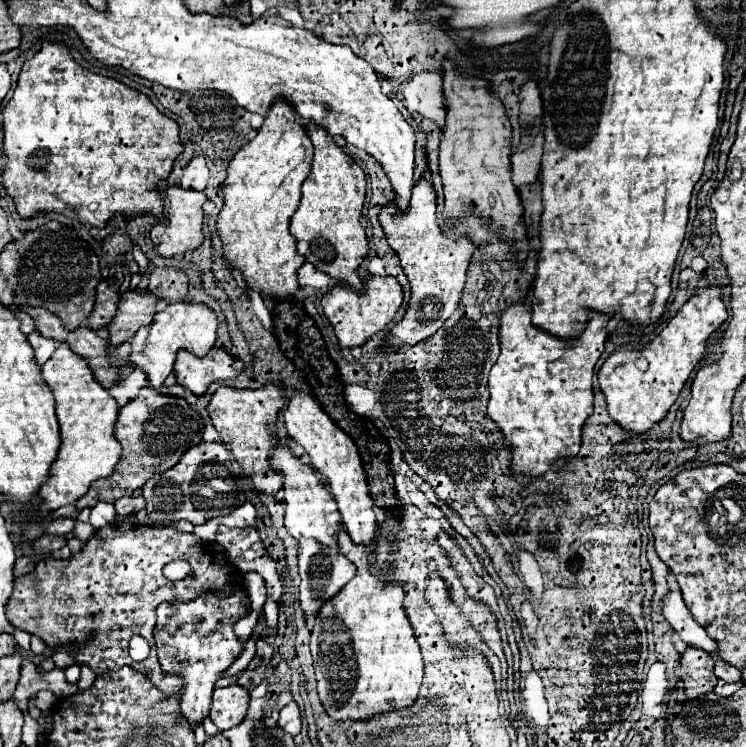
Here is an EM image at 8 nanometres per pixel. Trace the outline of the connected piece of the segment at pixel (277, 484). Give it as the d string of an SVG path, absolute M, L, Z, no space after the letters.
M267 470L267 472L253 472L251 480L255 484L255 490L261 492L261 494L275 494L283 486L281 476L277 476L271 470Z

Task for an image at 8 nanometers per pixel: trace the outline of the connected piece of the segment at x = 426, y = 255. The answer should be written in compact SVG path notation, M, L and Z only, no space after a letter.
M421 176L413 186L413 196L405 212L395 202L387 204L379 212L379 222L385 230L389 246L399 254L403 272L411 284L411 300L403 320L389 332L387 346L397 350L403 344L417 344L429 338L441 328L441 324L457 310L461 290L465 284L465 272L475 252L473 242L463 236L457 242L449 240L437 224L437 194L427 176Z

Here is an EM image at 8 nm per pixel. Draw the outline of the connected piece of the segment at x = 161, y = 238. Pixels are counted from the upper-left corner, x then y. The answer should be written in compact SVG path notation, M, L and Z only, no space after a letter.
M167 186L165 196L169 200L167 214L163 214L163 220L153 224L151 240L161 256L185 254L187 250L193 250L203 242L203 218L205 218L203 204L207 202L207 196L205 196L205 192L185 190L181 186Z

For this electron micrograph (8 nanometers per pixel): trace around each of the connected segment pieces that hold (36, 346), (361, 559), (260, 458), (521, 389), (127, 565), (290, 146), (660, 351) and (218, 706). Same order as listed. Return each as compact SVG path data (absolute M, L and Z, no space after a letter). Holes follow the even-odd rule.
M31 332L27 336L27 340L29 340L29 344L31 344L33 352L35 352L35 360L37 360L39 366L43 366L51 358L51 354L55 352L55 348L57 348L57 342L55 340L43 338L39 332Z
M345 530L339 532L337 540L339 540L339 552L357 566L357 574L317 612L311 630L311 654L317 676L317 692L327 714L335 720L347 720L347 718L363 720L377 712L411 706L417 698L425 664L413 626L403 608L403 598L405 598L403 584L397 580L383 582L383 576L393 574L393 568L387 568L383 574L373 574L371 548L363 544L355 544Z
M265 384L257 390L239 390L231 386L221 386L207 406L209 418L219 432L219 438L229 444L233 458L237 462L267 462L275 440L271 440L271 426L277 420L277 412L286 403L284 390L275 384Z
M519 300L507 306L499 316L499 344L501 354L489 372L489 406L487 412L491 420L497 422L497 428L503 430L505 440L513 448L513 474L521 478L541 476L547 472L553 460L571 458L579 452L581 444L581 426L585 418L593 412L593 370L603 352L607 340L607 314L599 314L591 310L585 330L569 340L559 336L551 336L551 332L539 330L531 322L531 310L527 300Z
M107 524L99 528L93 538L77 552L75 556L67 560L53 560L45 558L41 560L33 572L15 578L13 594L7 600L5 612L7 620L29 634L37 634L47 646L61 646L61 644L79 644L79 654L75 658L77 664L87 664L95 674L103 674L107 670L119 670L121 666L131 666L151 678L151 682L161 688L163 692L175 694L181 690L183 682L175 676L167 676L161 672L157 654L155 654L155 644L153 644L153 628L155 628L155 608L161 602L187 602L193 600L197 594L205 590L219 592L221 596L227 592L229 580L235 580L237 570L231 568L227 556L213 556L213 550L209 544L203 544L197 540L193 534L177 532L171 526L165 528L153 528L153 526L143 526L143 524ZM173 560L185 560L191 564L191 574L183 580L171 582L163 576L163 566L173 562ZM133 634L143 636L149 646L151 654L143 662L135 662L129 656L129 640Z
M275 100L269 108L263 126L257 130L257 136L247 142L229 162L227 180L225 180L225 206L221 208L217 230L223 238L225 252L223 258L229 268L241 270L247 286L273 296L273 298L291 298L299 288L297 270L305 262L301 254L297 254L295 238L289 234L289 220L295 214L301 198L301 184L309 176L313 162L313 144L307 136L305 126L299 122L299 114L287 100Z
M705 286L679 308L655 340L647 342L643 348L619 346L597 374L611 418L631 432L647 432L653 424L663 420L693 368L701 362L705 342L725 320L727 308L721 298L721 286Z
M233 684L217 688L213 692L213 706L209 718L215 722L219 730L227 730L245 718L247 708L249 708L249 692L243 686Z

